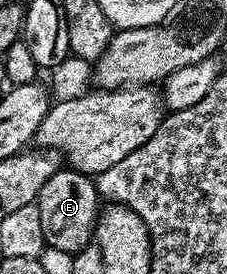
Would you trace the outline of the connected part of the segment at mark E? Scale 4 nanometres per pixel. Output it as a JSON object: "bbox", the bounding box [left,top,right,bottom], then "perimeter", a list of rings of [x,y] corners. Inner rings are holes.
{"bbox":[36,166,99,253],"perimeter":[[[68,166],[62,167],[39,190],[36,206],[39,218],[43,222],[43,234],[46,245],[55,250],[67,250],[71,253],[81,252],[93,236],[99,215],[99,193],[96,183],[86,173],[78,172]]]}

